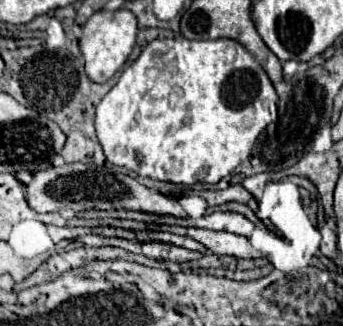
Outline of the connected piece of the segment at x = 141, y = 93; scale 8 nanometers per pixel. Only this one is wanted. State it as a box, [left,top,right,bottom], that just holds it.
[95,38,278,184]

